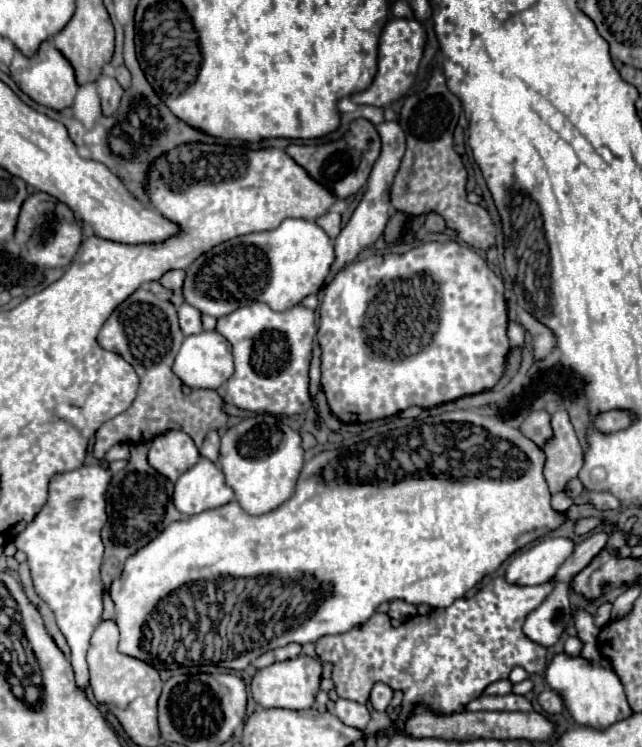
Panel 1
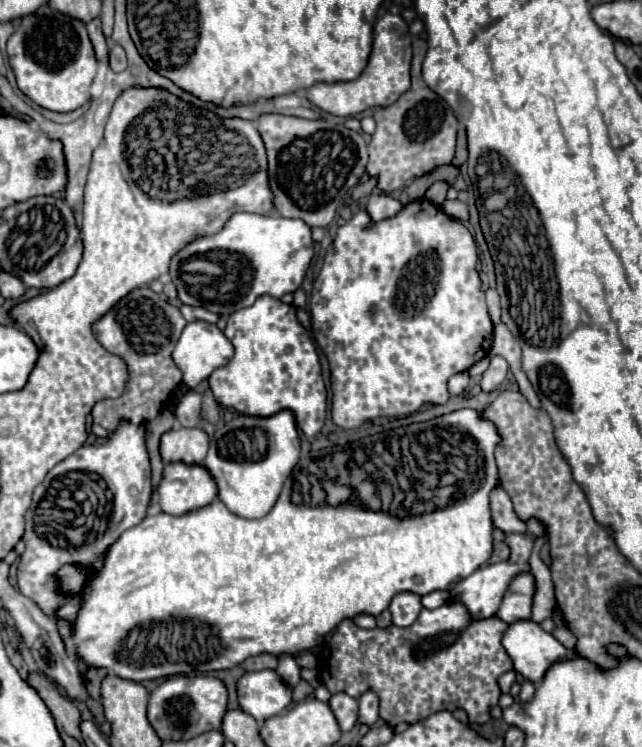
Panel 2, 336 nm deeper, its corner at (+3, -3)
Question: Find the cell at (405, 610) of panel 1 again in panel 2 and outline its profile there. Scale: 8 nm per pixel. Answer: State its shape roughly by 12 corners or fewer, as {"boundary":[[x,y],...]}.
{"boundary":[[397,593],[389,605],[393,625],[409,627],[423,609],[421,597]]}

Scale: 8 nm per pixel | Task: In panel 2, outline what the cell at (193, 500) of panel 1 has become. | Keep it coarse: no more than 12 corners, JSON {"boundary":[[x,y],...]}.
{"boundary":[[167,463],[161,511],[185,515],[217,499],[205,467]]}

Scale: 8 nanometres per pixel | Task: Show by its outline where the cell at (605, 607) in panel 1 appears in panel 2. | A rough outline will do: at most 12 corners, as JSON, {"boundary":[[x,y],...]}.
{"boundary":[[557,627],[553,637],[569,651],[575,649],[575,635],[565,627]]}

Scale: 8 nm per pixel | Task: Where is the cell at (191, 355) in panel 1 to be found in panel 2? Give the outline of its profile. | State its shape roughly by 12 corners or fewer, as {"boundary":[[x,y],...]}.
{"boundary":[[205,321],[187,323],[173,359],[187,387],[233,357],[231,341]]}

